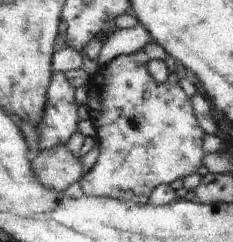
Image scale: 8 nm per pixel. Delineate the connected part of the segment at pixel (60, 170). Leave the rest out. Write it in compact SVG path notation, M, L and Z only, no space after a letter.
M65 144L33 155L31 163L40 184L56 192L64 192L68 186L79 182L84 174L81 158Z

